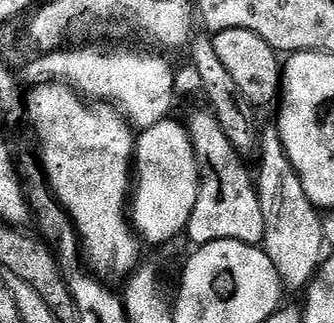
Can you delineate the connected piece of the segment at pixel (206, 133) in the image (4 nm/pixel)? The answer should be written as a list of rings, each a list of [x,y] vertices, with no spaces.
[[[210,110],[195,111],[188,119],[185,119],[185,126],[189,137],[193,141],[193,149],[199,166],[199,192],[197,193],[197,205],[193,205],[193,217],[189,217],[186,238],[192,239],[192,244],[202,245],[213,241],[241,241],[252,245],[262,244],[265,237],[265,217],[261,217],[261,205],[259,204],[259,192],[253,182],[253,175],[247,172],[244,160],[229,145],[229,137],[217,125],[215,116]]]

